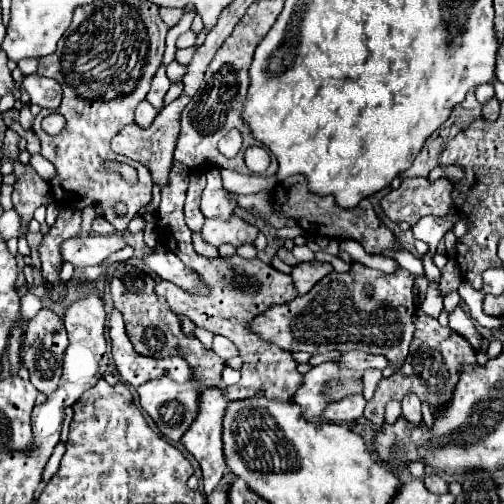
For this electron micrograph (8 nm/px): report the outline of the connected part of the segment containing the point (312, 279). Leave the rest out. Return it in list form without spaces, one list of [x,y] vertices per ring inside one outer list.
[[[300,262],[292,266],[292,282],[298,290],[298,294],[306,294],[326,272],[330,272],[332,266],[328,262]]]

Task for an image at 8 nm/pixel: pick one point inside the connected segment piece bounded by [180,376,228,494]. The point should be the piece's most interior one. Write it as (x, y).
(203, 439)

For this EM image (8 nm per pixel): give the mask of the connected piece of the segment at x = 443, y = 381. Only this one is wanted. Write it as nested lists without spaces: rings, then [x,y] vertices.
[[[422,312],[414,314],[414,338],[410,342],[410,352],[406,356],[404,366],[394,372],[388,378],[382,378],[378,382],[378,388],[372,396],[372,400],[366,404],[366,420],[370,420],[374,426],[380,426],[384,422],[384,406],[386,402],[390,402],[392,398],[402,400],[402,396],[410,390],[414,390],[420,400],[428,400],[432,410],[446,404],[450,400],[450,394],[458,382],[458,370],[464,362],[474,364],[476,362],[476,354],[474,348],[470,346],[470,342],[460,336],[458,332],[454,332],[448,326],[442,326],[436,318],[426,316]]]

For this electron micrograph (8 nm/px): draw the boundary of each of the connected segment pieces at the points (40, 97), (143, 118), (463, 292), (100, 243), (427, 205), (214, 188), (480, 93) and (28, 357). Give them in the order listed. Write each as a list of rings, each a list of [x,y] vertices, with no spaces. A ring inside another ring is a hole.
[[[34,72],[34,74],[24,76],[22,88],[28,92],[30,102],[34,102],[34,104],[38,104],[42,108],[56,110],[60,106],[62,88],[52,78],[46,78],[46,76],[40,76],[40,74]]]
[[[142,100],[136,108],[136,124],[140,126],[150,126],[150,122],[156,118],[158,112],[154,110],[154,106],[148,100]]]
[[[462,280],[460,282],[460,288],[458,288],[460,296],[464,298],[464,302],[468,304],[470,308],[470,316],[484,328],[500,328],[502,322],[496,318],[496,316],[488,316],[484,310],[482,310],[482,300],[484,300],[484,292],[482,290],[476,290],[472,288],[470,282]]]
[[[90,234],[86,238],[74,236],[64,240],[60,252],[64,262],[70,262],[74,268],[84,268],[84,266],[100,264],[102,260],[106,260],[110,254],[118,252],[124,246],[126,240],[120,234],[110,234],[110,236]]]
[[[404,178],[398,190],[382,198],[380,206],[392,222],[408,222],[412,226],[426,214],[456,214],[452,190],[454,186],[448,178],[438,178],[434,182],[428,178]]]
[[[216,168],[206,172],[208,176],[208,184],[202,192],[202,214],[206,218],[210,216],[218,216],[218,218],[228,218],[234,208],[236,208],[236,200],[232,200],[232,192],[228,192],[222,186],[222,176]]]
[[[482,84],[476,88],[476,98],[480,104],[488,104],[494,98],[494,84]]]
[[[42,308],[32,320],[28,320],[28,328],[24,332],[24,348],[22,348],[22,364],[30,372],[30,382],[44,394],[52,394],[58,388],[58,380],[62,376],[62,354],[68,346],[66,328],[60,316],[50,310]]]

